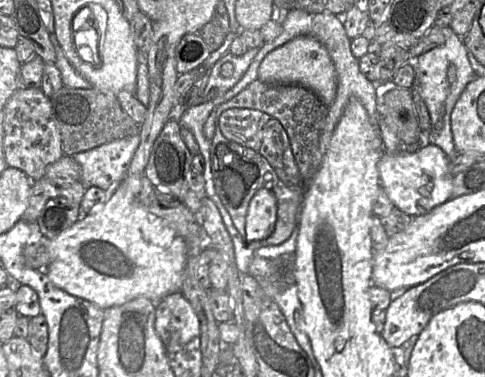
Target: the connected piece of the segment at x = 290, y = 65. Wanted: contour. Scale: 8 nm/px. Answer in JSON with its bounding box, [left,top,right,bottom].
[258,36,336,106]

